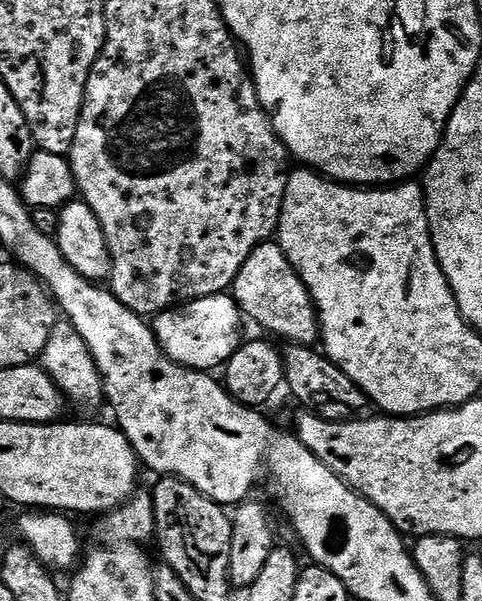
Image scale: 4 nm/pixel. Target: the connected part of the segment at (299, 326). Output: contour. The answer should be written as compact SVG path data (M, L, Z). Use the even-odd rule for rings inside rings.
M278 241L262 242L249 256L249 260L241 264L241 272L237 272L233 287L233 297L244 319L251 321L252 318L261 329L276 334L271 335L276 339L287 338L283 340L297 346L315 346L320 341L319 315L315 312L313 300L293 264L289 264L285 252L281 252Z

